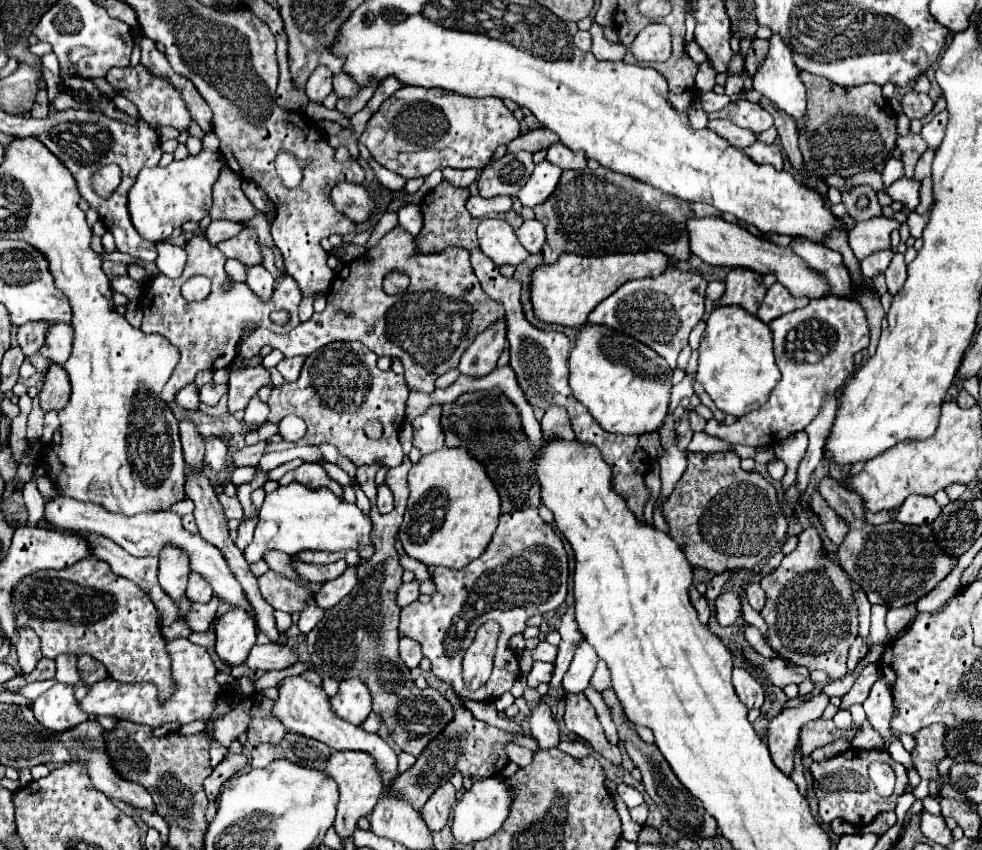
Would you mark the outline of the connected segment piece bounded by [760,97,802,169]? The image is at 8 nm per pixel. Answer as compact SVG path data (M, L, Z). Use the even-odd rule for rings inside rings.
M760 99L760 105L774 117L774 127L778 129L778 137L780 143L788 155L788 159L792 161L792 165L796 169L802 169L802 155L798 149L798 131L796 131L796 123L790 115L784 115L776 105L772 105L772 101L768 99Z

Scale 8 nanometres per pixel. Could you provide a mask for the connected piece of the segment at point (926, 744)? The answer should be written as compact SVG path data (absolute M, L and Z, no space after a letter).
M944 725L924 727L924 731L918 731L914 735L916 747L912 749L910 755L912 755L912 761L914 761L914 767L916 767L918 775L922 779L936 779L938 781L936 763L946 757L944 735L946 735Z

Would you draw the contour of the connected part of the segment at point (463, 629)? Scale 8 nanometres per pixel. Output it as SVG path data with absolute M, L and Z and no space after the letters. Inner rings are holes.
M524 509L500 515L500 525L486 551L464 569L436 567L434 583L436 593L428 605L414 601L402 609L400 633L422 645L422 653L432 661L432 673L450 683L462 699L494 701L510 691L520 675L518 655L508 647L508 637L522 633L532 615L544 615L564 603L568 589L568 557L560 537L540 519L538 509ZM486 621L500 623L494 669L486 685L472 693L462 685L460 663L476 629Z

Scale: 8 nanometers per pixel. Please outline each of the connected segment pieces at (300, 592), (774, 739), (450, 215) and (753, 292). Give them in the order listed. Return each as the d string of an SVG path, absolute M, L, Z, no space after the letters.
M268 571L266 575L258 577L258 583L260 583L262 597L274 609L280 609L280 611L286 611L286 613L302 611L304 603L312 597L310 591L302 589L294 581L288 581L286 577L282 577L280 573L274 573L274 571Z
M818 695L794 709L784 709L780 715L776 715L770 721L768 735L766 735L768 749L770 749L774 765L786 775L792 771L792 765L794 765L792 755L798 743L800 727L812 719L818 719L822 711L826 709L826 705L828 705L826 695Z
M444 179L422 199L420 207L424 213L424 227L416 235L416 251L440 253L448 247L464 247L468 251L478 249L476 247L476 227L482 219L476 219L466 211L465 203L469 196L470 192L467 188L453 186Z
M734 267L724 279L726 293L720 301L714 305L742 305L746 311L756 313L760 309L760 303L766 295L766 287L762 283L760 273L744 267Z

